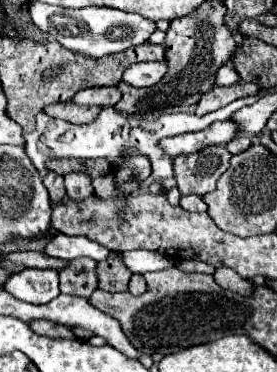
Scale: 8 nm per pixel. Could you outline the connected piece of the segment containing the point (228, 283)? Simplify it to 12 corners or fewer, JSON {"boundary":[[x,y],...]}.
{"boundary":[[233,269],[215,271],[215,281],[223,289],[241,295],[251,293],[251,281],[239,277]]}

